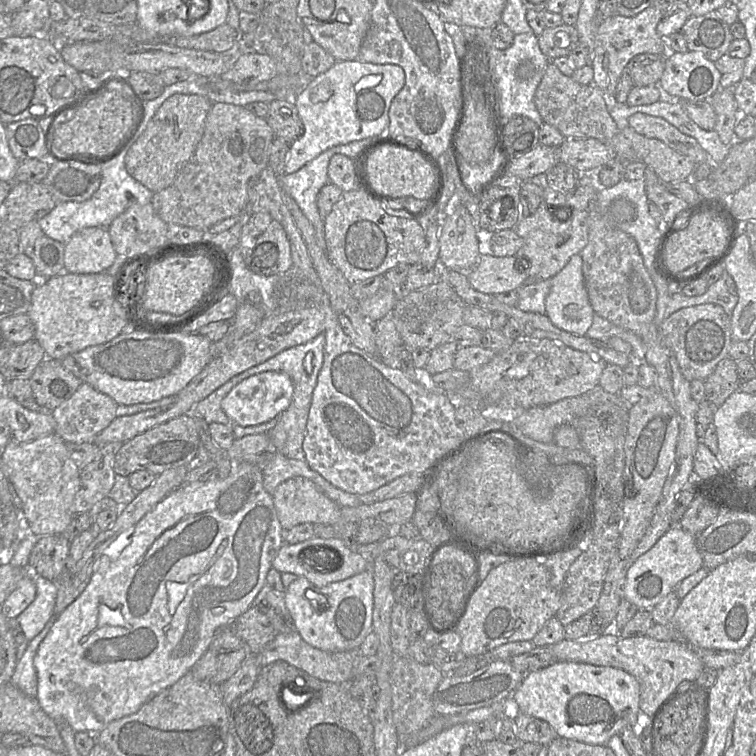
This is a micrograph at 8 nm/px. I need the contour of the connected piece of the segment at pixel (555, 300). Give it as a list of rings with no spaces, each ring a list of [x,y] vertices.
[[[573,255],[565,267],[551,278],[551,288],[545,299],[546,315],[560,329],[578,336],[585,336],[593,323],[594,310],[589,302],[583,275],[583,259]]]

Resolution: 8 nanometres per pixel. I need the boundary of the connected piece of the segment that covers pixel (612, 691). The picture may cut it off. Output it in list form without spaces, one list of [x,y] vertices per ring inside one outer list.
[[[556,661],[551,665],[529,672],[510,697],[511,709],[547,722],[559,737],[586,744],[606,745],[613,735],[620,735],[624,727],[640,723],[643,729],[652,722],[639,707],[640,687],[637,680],[622,669],[595,666],[578,662]]]

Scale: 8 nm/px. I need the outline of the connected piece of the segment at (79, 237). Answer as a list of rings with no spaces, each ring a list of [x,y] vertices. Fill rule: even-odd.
[[[84,228],[74,233],[65,244],[64,272],[105,272],[113,264],[116,256],[107,228]]]

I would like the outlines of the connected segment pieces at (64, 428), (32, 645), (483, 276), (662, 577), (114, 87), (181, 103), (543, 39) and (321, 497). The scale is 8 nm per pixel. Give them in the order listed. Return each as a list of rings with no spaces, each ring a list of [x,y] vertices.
[[[82,383],[69,399],[51,412],[55,421],[55,433],[67,444],[95,441],[97,435],[117,417],[117,407],[118,404],[110,396]]]
[[[53,615],[43,630],[28,642],[27,648],[21,659],[17,662],[15,671],[10,680],[10,683],[32,698],[36,698],[37,696],[38,685],[37,672],[33,660],[39,644],[50,631],[57,617],[57,615]]]
[[[484,251],[479,257],[476,265],[467,272],[470,285],[477,291],[496,295],[502,292],[517,290],[528,280],[528,271],[519,272],[515,268],[516,256],[494,256],[488,251]]]
[[[679,525],[671,526],[656,543],[639,556],[629,567],[623,586],[623,598],[638,610],[650,610],[689,575],[703,566],[703,559],[696,545],[696,536]]]
[[[126,80],[111,81],[102,94],[52,121],[45,138],[52,152],[58,155],[104,157],[118,147],[133,126],[141,104],[144,102]]]
[[[174,94],[167,98],[125,156],[129,175],[153,193],[170,186],[200,142],[211,106],[212,102],[200,94]]]
[[[562,23],[555,27],[546,27],[538,36],[538,44],[548,60],[567,57],[579,43],[574,25]]]
[[[304,477],[284,481],[271,496],[284,531],[303,523],[334,525],[340,519],[341,507]]]

